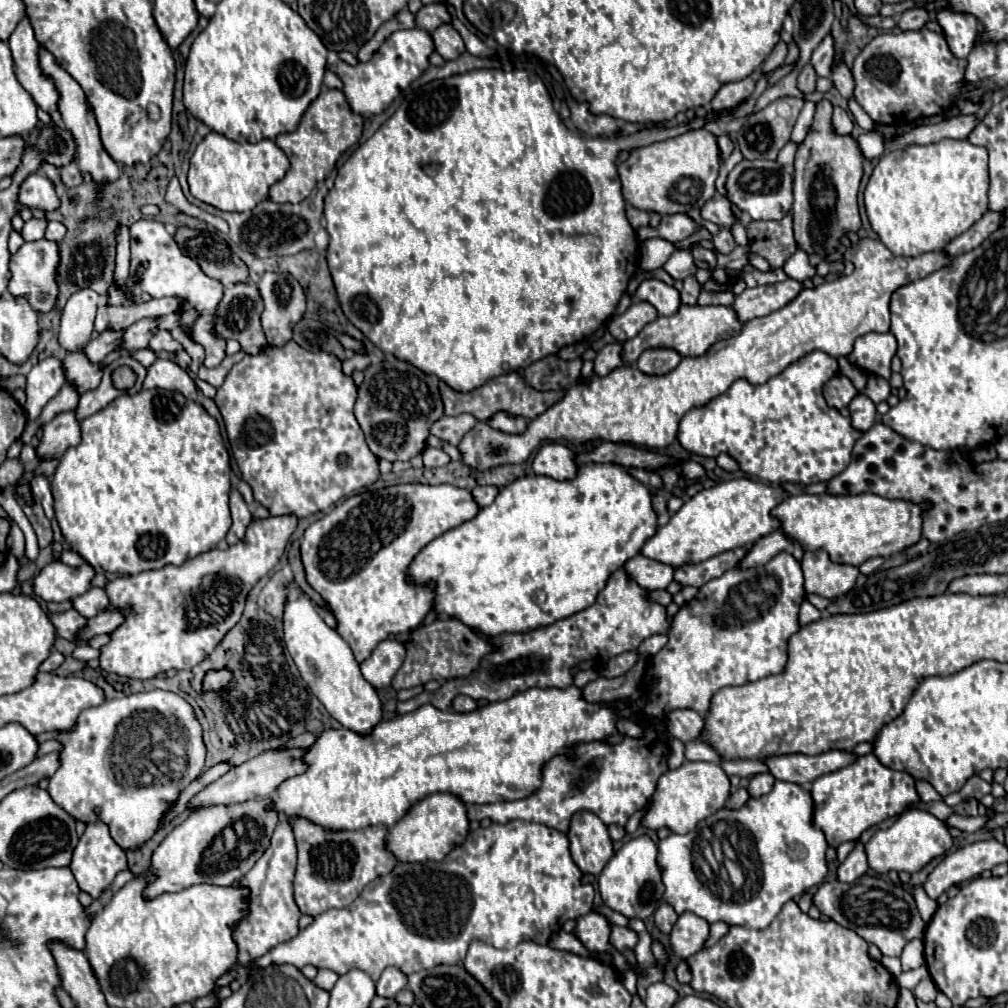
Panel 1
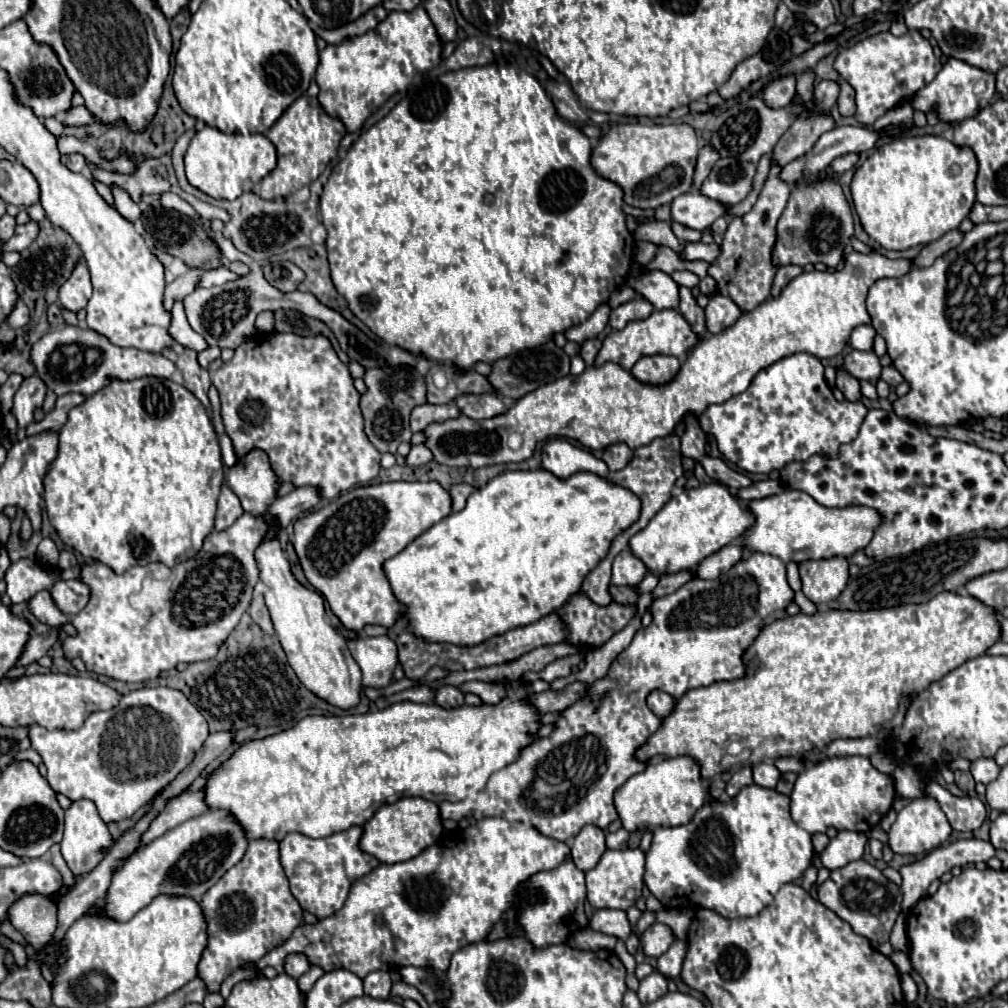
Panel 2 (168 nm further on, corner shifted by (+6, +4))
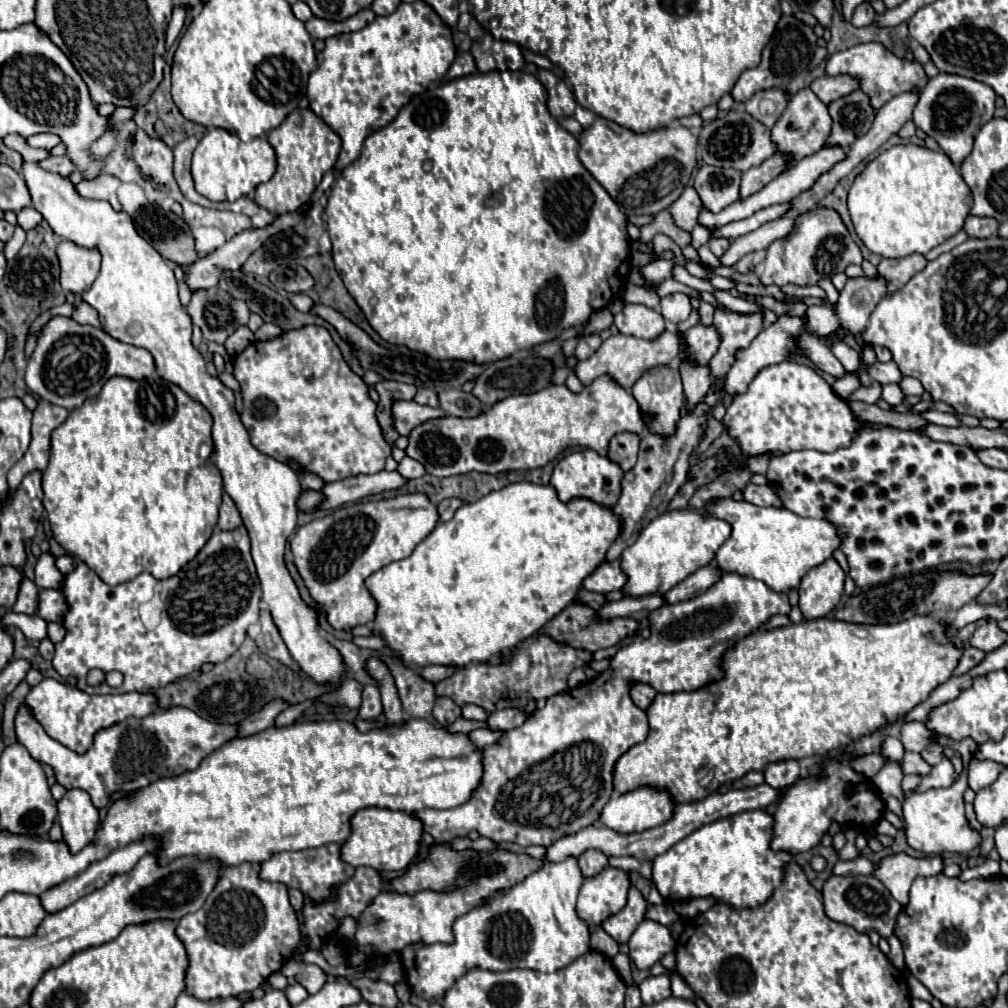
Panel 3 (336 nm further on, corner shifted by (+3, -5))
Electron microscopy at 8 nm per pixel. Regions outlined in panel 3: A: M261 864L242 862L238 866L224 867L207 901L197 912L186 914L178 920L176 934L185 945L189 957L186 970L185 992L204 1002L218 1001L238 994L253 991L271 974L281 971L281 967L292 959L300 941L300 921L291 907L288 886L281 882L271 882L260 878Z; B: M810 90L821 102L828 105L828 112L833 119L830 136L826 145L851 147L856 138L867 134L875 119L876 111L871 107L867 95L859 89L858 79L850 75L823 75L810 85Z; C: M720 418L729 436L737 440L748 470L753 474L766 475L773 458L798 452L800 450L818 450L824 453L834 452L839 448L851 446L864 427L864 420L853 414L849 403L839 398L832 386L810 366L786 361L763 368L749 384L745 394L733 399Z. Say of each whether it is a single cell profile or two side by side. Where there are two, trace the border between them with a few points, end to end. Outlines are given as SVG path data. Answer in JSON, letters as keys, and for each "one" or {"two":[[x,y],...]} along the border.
{"A":"one","B":{"two":[[858,89],[854,89],[848,94],[835,99],[828,105]]},"C":"one"}

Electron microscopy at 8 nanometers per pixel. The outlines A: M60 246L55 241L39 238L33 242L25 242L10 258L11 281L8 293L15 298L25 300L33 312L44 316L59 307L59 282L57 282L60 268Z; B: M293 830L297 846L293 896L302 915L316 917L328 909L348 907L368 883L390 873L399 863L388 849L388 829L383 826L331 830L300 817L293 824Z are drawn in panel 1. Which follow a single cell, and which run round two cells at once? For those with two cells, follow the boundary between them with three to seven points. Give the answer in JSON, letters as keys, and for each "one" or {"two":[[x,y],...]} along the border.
{"A":"one","B":"one"}

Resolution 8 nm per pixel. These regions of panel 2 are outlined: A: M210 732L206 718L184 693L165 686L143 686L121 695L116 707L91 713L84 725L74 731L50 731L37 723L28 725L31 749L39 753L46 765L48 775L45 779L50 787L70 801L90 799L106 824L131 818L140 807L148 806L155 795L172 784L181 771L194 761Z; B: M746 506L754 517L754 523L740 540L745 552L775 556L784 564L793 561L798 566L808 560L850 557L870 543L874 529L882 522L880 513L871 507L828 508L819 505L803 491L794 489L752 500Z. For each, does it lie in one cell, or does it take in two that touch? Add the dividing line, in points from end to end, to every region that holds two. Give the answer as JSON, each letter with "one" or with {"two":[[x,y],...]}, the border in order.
{"A":"one","B":"one"}

